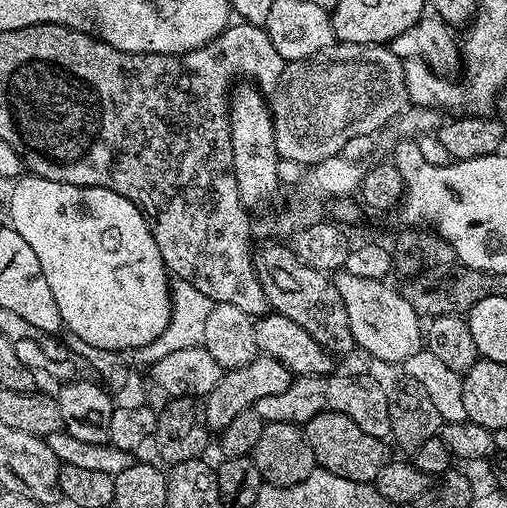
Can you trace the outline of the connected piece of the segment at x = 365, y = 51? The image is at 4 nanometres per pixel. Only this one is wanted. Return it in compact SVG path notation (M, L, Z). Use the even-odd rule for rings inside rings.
M335 43L326 49L322 49L316 55L305 57L299 61L287 61L284 71L280 75L277 85L273 86L269 94L268 104L270 107L270 118L274 120L274 134L276 135L276 151L283 162L295 161L298 165L309 167L319 165L324 159L337 157L342 148L354 136L371 136L385 129L403 110L407 108L408 98L406 95L406 76L402 70L403 58L395 55L386 45L361 45L360 43L348 43L347 45Z

